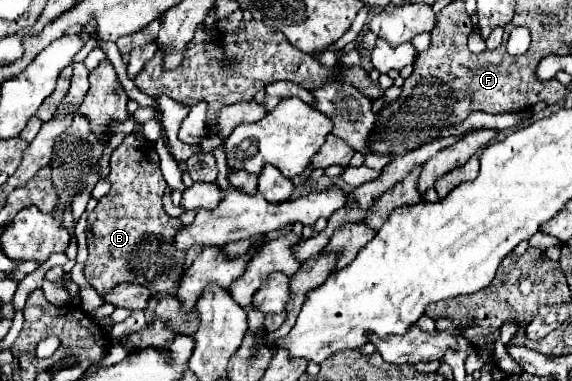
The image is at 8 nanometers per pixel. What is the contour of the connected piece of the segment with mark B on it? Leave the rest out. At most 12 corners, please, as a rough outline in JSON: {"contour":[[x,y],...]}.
{"contour":[[130,134],[88,216],[84,276],[176,290],[186,252],[168,238],[166,180]]}

